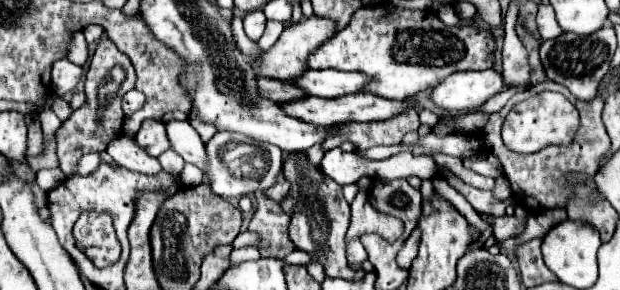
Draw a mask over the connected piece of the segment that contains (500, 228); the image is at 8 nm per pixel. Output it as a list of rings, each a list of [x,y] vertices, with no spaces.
[[[482,214],[482,218],[492,224],[492,228],[494,228],[494,238],[496,238],[498,242],[502,242],[502,240],[506,240],[506,238],[510,238],[510,236],[516,236],[516,234],[520,234],[520,232],[524,230],[522,222],[518,222],[514,216],[494,218],[494,216],[488,216],[488,214]]]

